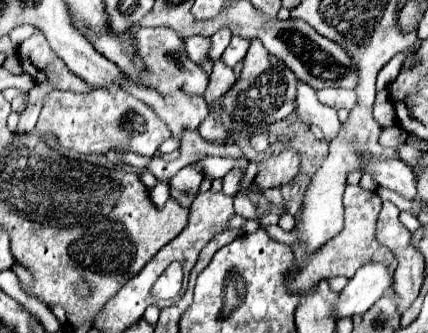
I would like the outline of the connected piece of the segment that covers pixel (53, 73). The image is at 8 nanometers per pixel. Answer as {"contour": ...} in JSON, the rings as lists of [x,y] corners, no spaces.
{"contour":[[[35,32],[19,46],[19,60],[23,72],[29,72],[35,82],[49,82],[55,90],[71,90],[71,92],[91,92],[93,86],[75,76],[61,58],[49,48],[45,36]]]}

